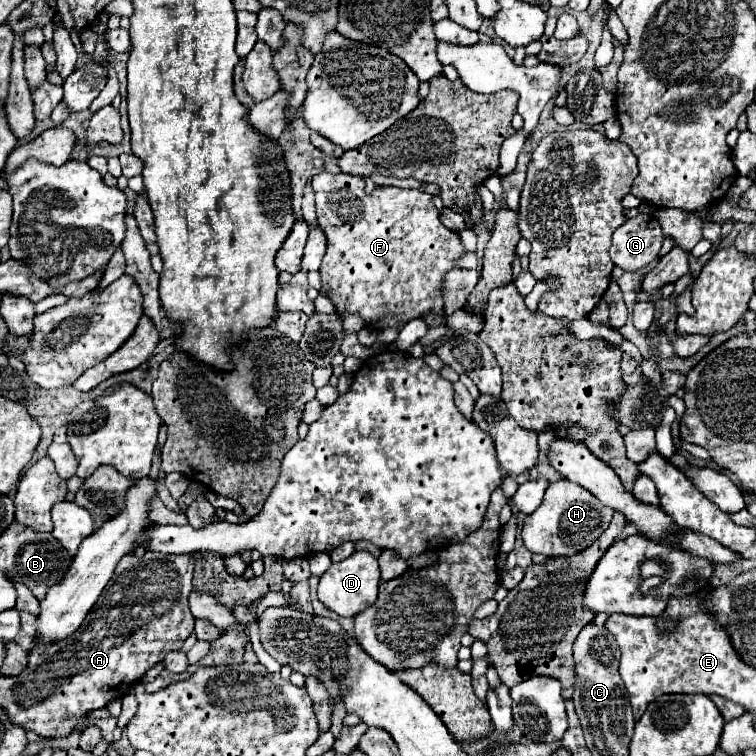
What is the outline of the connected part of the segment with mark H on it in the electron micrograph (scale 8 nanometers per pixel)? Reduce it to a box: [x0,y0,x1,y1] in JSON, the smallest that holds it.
[521,479,611,557]

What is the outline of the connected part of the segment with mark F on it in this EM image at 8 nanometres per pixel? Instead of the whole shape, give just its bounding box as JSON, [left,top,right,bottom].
[313,173,463,327]

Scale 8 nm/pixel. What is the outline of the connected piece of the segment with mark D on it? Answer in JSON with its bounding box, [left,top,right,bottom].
[317,551,379,617]

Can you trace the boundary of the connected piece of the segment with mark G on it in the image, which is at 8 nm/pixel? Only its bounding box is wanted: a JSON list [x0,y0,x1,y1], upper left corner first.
[611,215,663,271]

